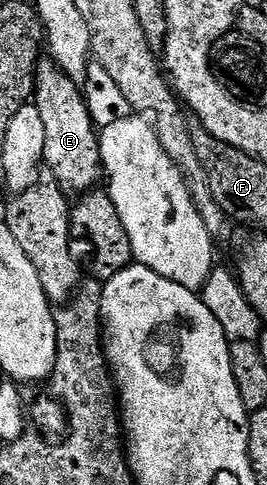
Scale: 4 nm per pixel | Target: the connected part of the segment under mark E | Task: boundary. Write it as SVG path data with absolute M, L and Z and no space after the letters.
M54 62L40 63L35 73L33 103L41 110L41 122L45 122L43 164L46 171L55 175L55 181L68 194L94 189L105 173L99 153L99 132L91 120L80 85L71 81Z

